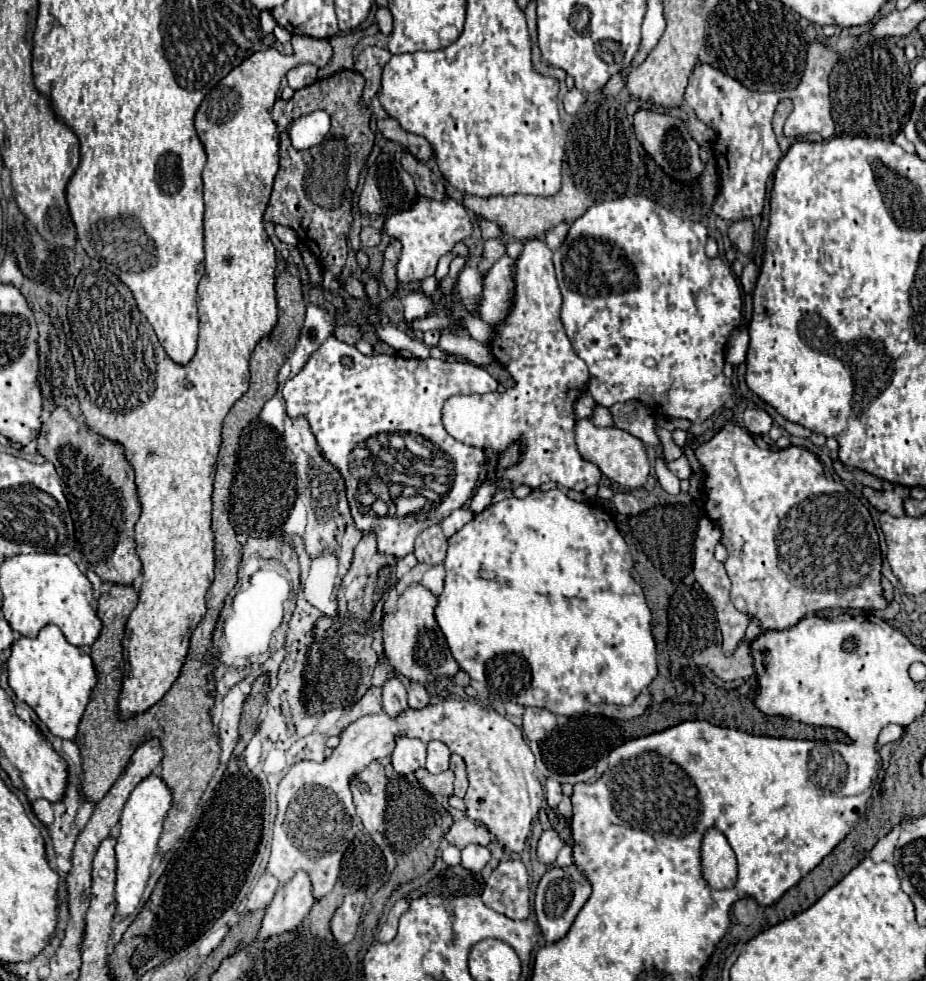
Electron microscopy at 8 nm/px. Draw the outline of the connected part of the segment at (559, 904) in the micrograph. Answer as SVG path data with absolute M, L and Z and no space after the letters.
M574 864L566 866L566 868L550 868L542 876L542 880L536 888L536 920L538 920L538 926L540 926L546 942L558 942L560 938L566 936L576 914L588 900L590 892L592 892L592 886L588 886L588 880L576 870Z

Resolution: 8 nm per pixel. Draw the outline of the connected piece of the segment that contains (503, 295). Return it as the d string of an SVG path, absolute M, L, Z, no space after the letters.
M504 254L484 276L482 282L482 294L476 302L476 316L480 316L486 324L492 328L498 328L514 300L514 272L516 272L516 260Z

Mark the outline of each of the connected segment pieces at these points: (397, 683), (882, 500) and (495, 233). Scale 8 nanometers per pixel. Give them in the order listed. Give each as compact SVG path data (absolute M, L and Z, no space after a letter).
M396 674L383 686L382 705L383 710L391 717L396 717L409 707L406 686Z
M864 486L862 494L880 512L888 512L892 516L902 516L904 514L904 498L908 494L908 488L904 488L904 486L898 486L898 488L890 490L890 492L886 492L886 490L874 490L874 488Z
M480 220L478 224L480 224L480 228L482 228L482 236L484 236L484 240L490 240L490 238L498 238L498 236L502 236L502 230L500 230L494 222Z

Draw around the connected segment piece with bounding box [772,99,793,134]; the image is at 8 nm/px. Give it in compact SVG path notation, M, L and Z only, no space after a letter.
M784 99L778 104L772 120L772 126L775 134L776 130L783 130L786 118L789 116L792 109L793 104L789 99Z

